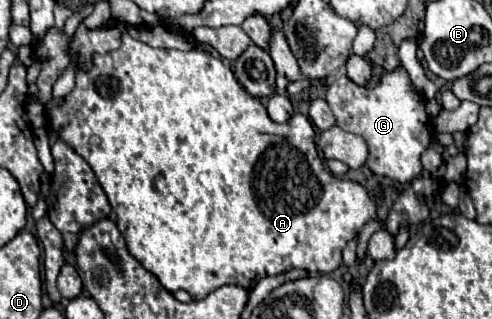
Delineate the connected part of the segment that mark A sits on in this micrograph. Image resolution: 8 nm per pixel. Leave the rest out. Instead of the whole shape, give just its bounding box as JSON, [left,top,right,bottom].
[51,32,383,298]

